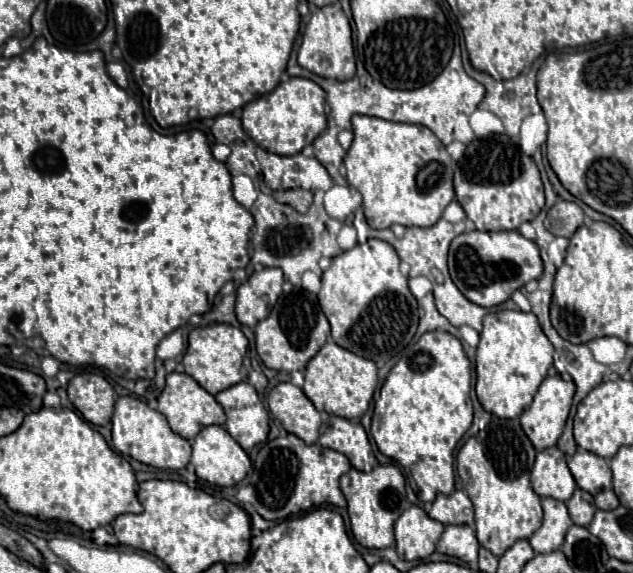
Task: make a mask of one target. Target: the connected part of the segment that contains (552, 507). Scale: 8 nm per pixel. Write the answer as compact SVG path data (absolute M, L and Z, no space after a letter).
M554 498L542 500L543 522L542 526L532 534L530 544L534 552L552 552L562 546L566 530L572 526L568 516L566 504Z

